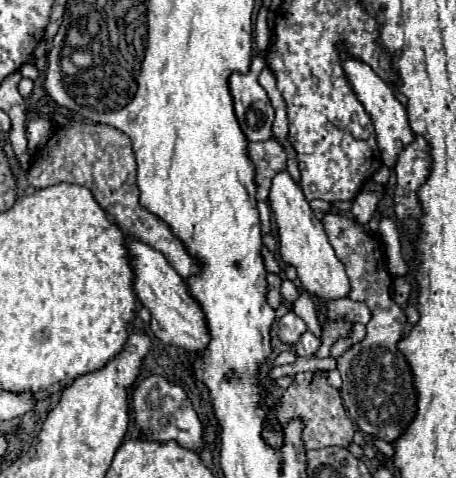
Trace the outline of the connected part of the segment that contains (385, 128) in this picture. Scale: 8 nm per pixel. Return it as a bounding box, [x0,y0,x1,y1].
[340,44,414,168]

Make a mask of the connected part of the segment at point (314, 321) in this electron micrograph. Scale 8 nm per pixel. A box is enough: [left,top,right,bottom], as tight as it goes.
[293,290,322,337]

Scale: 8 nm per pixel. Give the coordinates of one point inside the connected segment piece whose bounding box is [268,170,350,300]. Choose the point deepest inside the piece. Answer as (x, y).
(303, 243)

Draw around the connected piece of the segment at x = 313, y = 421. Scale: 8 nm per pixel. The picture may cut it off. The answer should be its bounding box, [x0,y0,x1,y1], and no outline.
[262,370,354,450]

